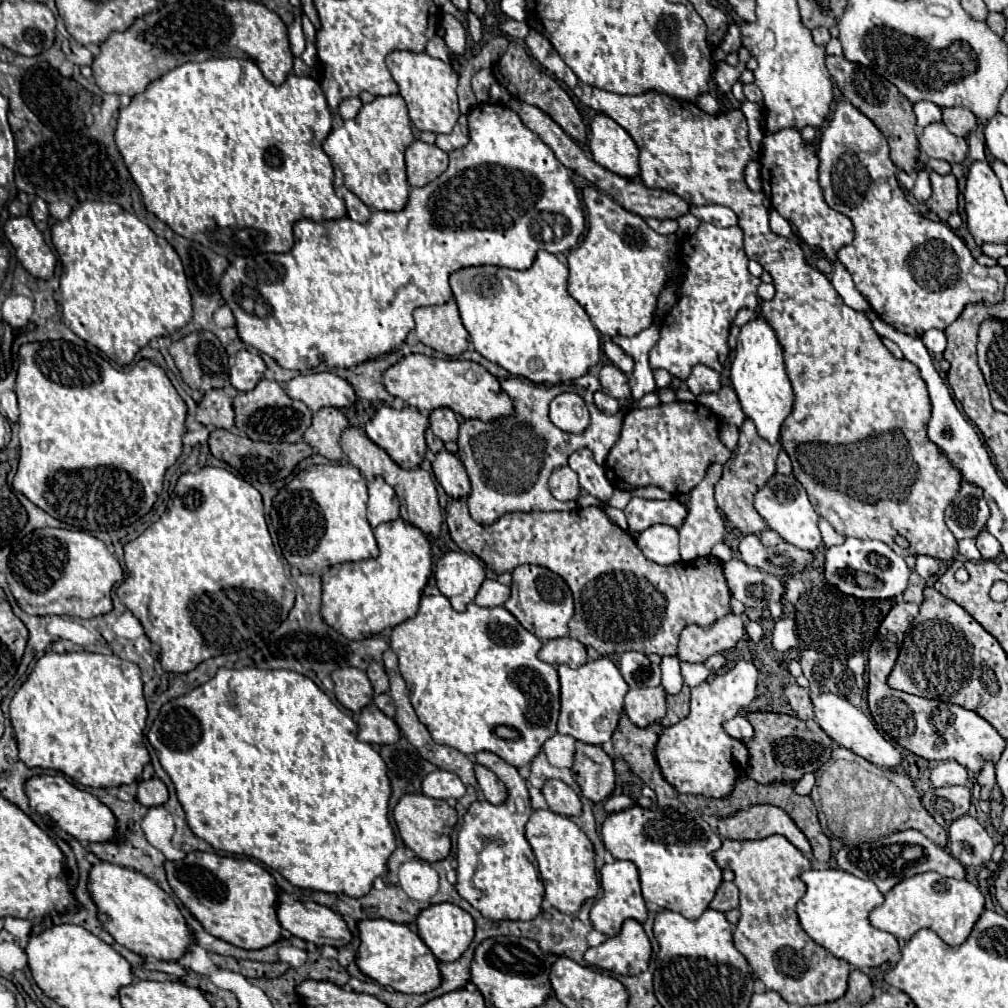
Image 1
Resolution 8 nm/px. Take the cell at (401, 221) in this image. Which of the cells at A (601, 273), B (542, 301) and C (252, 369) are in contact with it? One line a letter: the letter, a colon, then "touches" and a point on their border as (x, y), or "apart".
A: touches (585, 221)
B: touches (497, 266)
C: touches (253, 349)

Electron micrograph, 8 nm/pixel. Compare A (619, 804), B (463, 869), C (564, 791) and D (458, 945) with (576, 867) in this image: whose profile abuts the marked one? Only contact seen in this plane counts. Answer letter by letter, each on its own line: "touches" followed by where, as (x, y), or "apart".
A: apart
B: touches (534, 855)
C: touches (558, 813)
D: apart

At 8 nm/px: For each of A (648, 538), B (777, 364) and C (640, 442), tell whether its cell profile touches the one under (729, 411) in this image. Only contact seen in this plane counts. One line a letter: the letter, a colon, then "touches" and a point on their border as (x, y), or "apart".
A: apart
B: touches (737, 398)
C: touches (713, 413)

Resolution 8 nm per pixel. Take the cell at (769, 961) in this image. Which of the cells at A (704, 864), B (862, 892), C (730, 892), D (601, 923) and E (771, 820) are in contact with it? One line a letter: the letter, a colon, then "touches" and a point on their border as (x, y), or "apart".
A: touches (714, 859)
B: touches (804, 930)
C: touches (738, 893)
D: apart
E: touches (768, 836)

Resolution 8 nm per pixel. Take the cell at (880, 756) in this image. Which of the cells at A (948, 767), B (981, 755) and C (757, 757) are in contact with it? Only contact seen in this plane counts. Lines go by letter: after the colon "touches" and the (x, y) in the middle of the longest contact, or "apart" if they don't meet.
A: apart
B: touches (875, 726)
C: touches (824, 731)

